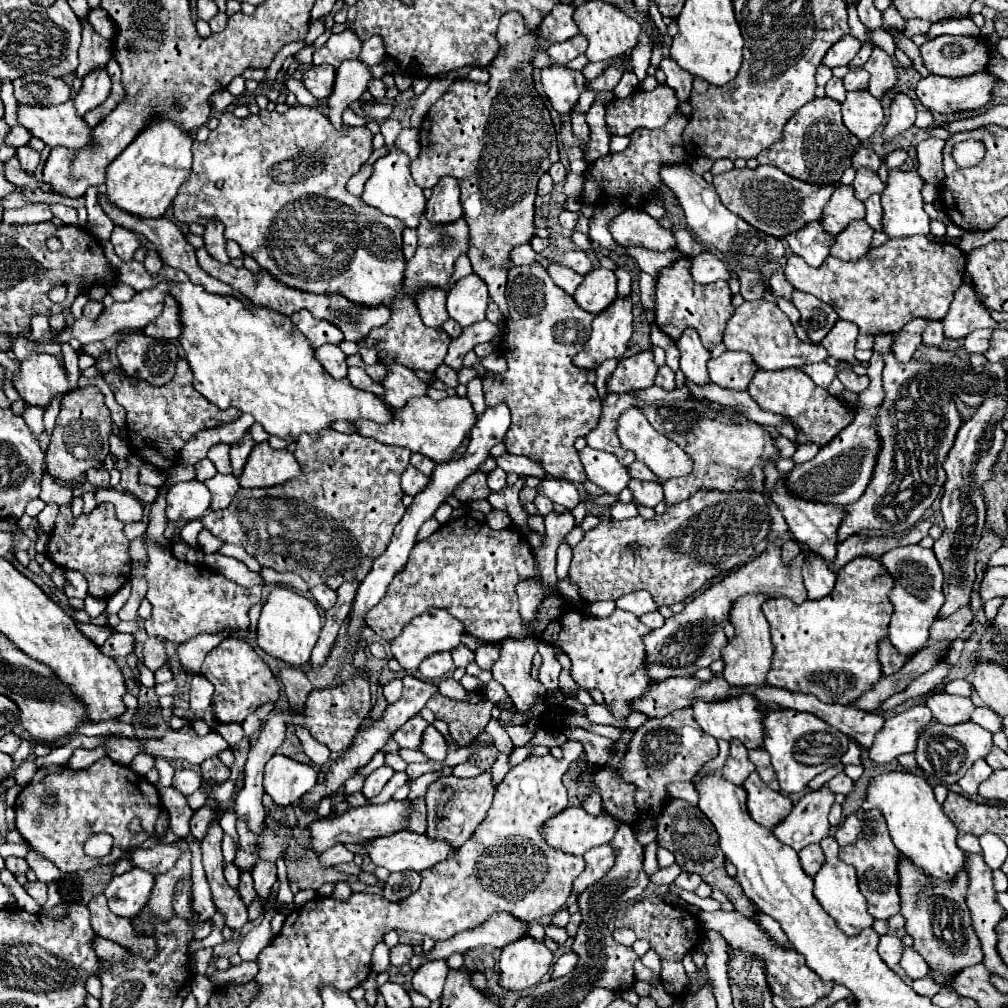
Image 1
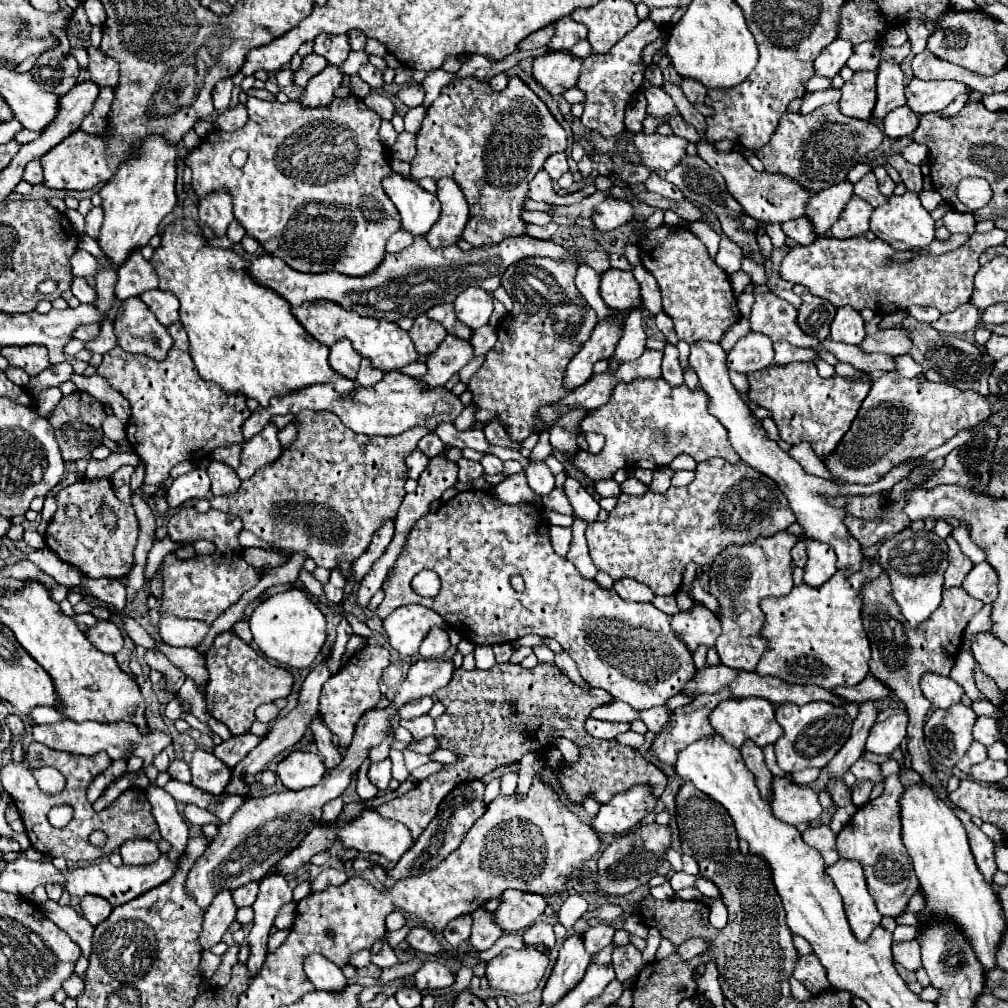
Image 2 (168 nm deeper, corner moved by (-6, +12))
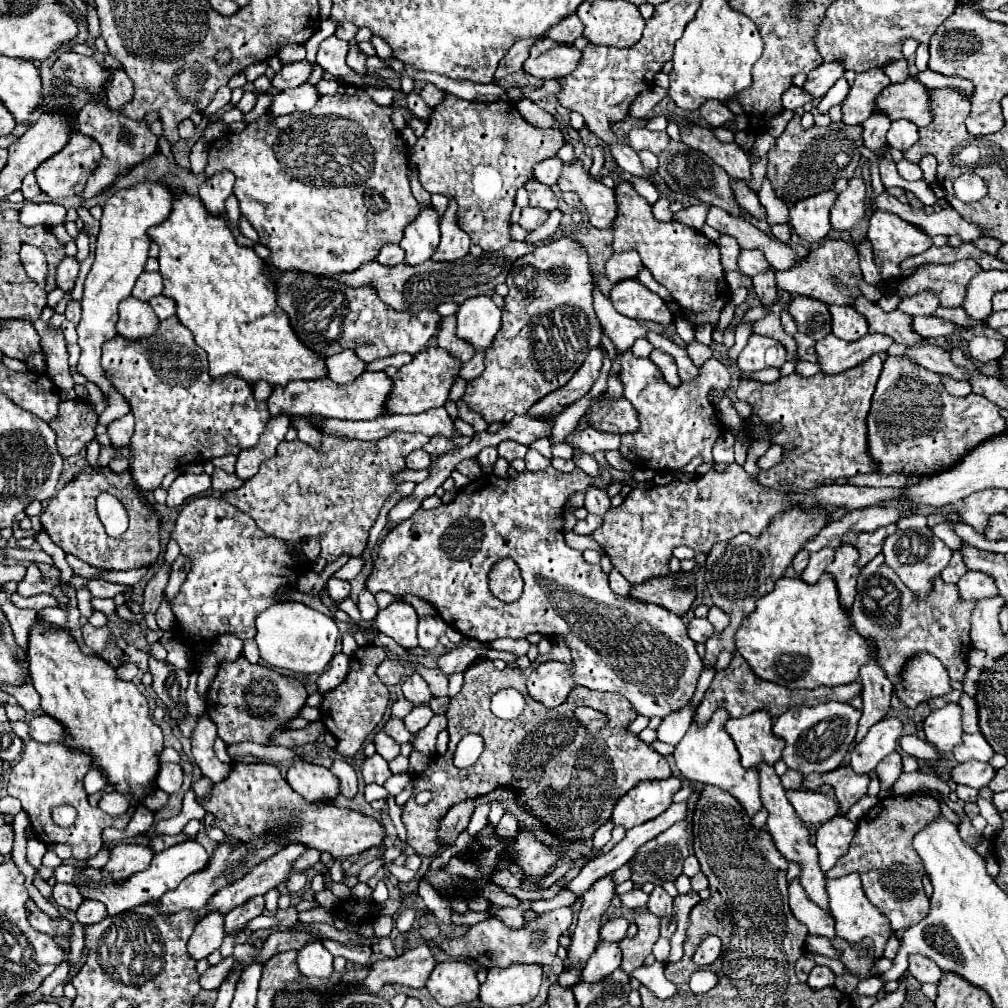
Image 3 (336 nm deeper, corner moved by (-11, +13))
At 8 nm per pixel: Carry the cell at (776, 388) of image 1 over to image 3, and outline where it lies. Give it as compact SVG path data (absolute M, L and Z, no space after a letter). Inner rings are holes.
M879 354L867 358L867 362L839 372L839 374L815 374L811 378L789 374L779 378L777 382L763 384L753 380L741 380L737 386L737 398L751 404L753 414L761 418L763 426L781 424L781 430L773 436L773 444L783 446L783 460L767 470L757 474L757 482L769 490L811 490L815 486L835 484L837 478L853 478L857 474L873 474L877 472L877 462L869 456L867 450L867 414L871 408L871 396L875 392L875 384L881 374L883 360Z

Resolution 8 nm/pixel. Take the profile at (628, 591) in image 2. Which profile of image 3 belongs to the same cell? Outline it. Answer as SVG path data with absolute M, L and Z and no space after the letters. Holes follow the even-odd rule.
M611 570L611 574L609 574L609 584L611 584L611 590L613 590L615 594L619 594L619 596L627 596L627 594L629 594L631 584L629 584L617 570Z

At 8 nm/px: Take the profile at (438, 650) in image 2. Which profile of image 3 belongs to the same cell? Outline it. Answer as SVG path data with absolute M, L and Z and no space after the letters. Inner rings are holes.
M419 616L417 626L417 640L423 650L437 648L437 638L449 630L447 622L443 622L439 616Z

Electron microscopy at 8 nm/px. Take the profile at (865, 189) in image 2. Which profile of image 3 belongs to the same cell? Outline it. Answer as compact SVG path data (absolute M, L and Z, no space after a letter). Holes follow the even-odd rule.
M881 194L877 196L877 208L885 210L885 212L893 212L899 218L911 222L913 226L917 226L927 236L951 236L957 234L961 237L963 242L973 242L977 239L977 226L967 222L964 218L959 216L951 206L943 208L941 212L933 212L927 214L923 210L915 210L909 204L901 204L897 198L889 196L889 194Z

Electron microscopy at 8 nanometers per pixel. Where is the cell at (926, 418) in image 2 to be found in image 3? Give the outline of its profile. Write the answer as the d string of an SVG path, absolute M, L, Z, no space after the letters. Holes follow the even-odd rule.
M907 356L885 358L867 426L869 452L879 462L879 472L903 472L909 476L933 476L939 470L949 470L981 442L1005 432L999 406L975 392L965 398L951 396L939 374Z

